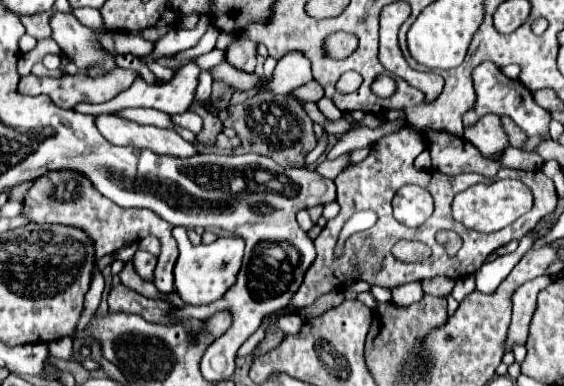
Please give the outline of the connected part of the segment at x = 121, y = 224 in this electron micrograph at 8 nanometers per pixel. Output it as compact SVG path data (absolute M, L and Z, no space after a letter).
M65 170L65 172L51 172L49 176L43 176L35 182L35 186L25 196L23 214L39 224L49 222L49 224L69 224L69 226L81 228L93 238L97 258L117 252L119 246L123 246L125 242L137 242L149 234L155 234L161 240L161 253L154 271L153 284L165 296L173 292L173 266L179 256L177 242L171 236L173 226L169 226L169 222L165 222L151 210L119 208L115 202L101 196L87 178L83 178L77 172Z

